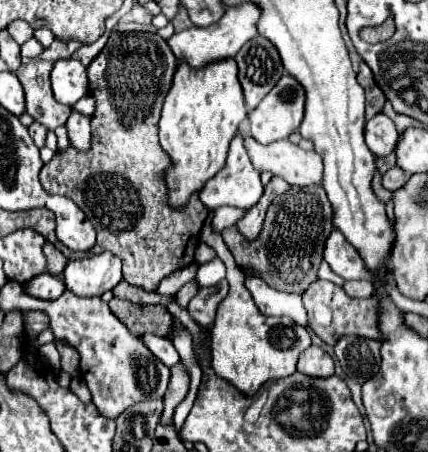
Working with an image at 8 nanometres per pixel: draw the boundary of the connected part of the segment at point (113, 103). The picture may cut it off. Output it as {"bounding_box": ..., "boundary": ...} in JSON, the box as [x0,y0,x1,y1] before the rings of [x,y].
{"bounding_box":[41,32,207,292],"boundary":[[[113,32],[101,54],[89,64],[89,92],[97,100],[97,110],[91,118],[91,148],[81,152],[69,146],[57,152],[51,162],[41,168],[41,184],[49,194],[61,194],[71,198],[91,220],[97,230],[97,244],[91,248],[93,254],[99,250],[115,252],[123,260],[123,276],[129,284],[139,286],[147,292],[155,292],[159,282],[175,270],[187,268],[195,262],[195,250],[199,246],[199,234],[207,218],[207,210],[199,196],[193,196],[181,210],[171,210],[167,204],[167,188],[163,184],[163,168],[167,168],[167,154],[157,140],[157,122],[161,106],[171,88],[177,60],[169,44],[147,32]]]}

